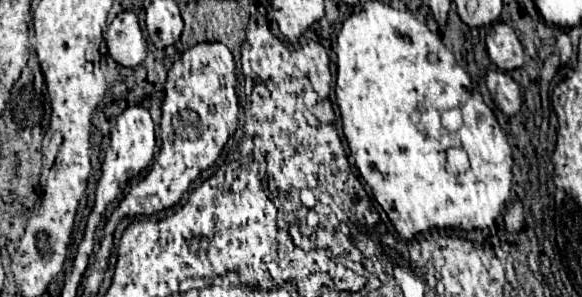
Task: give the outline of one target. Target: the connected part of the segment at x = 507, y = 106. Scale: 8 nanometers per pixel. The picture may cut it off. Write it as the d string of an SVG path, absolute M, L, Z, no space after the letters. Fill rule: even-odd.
M487 70L485 74L485 84L489 88L489 94L493 96L493 102L503 114L517 114L521 108L521 90L519 84L511 78L505 76L499 70Z

